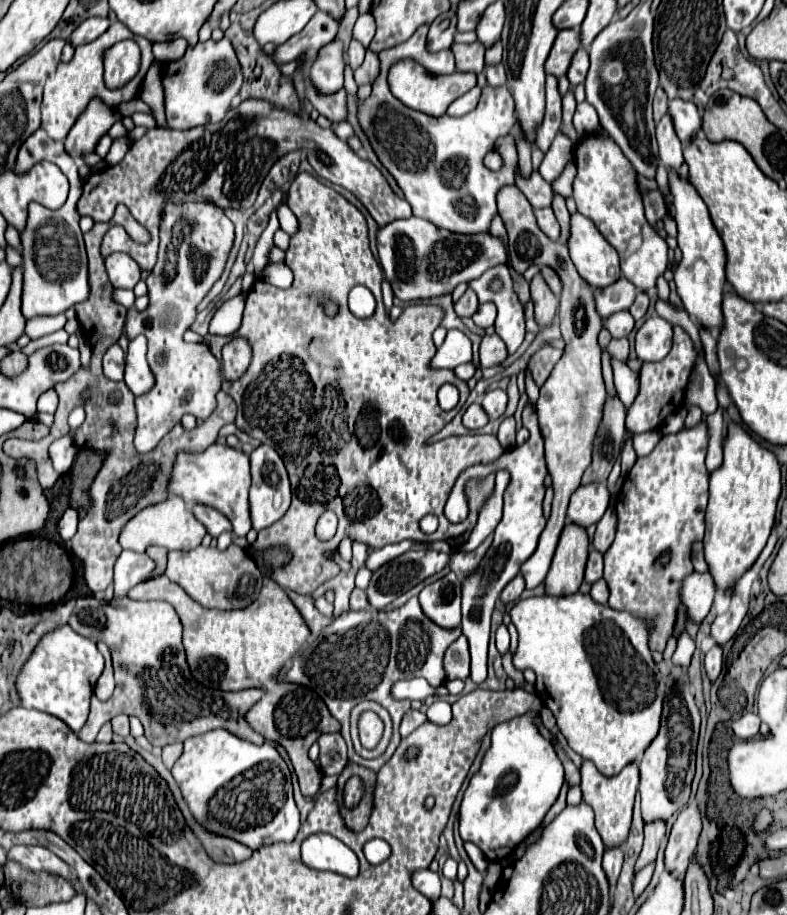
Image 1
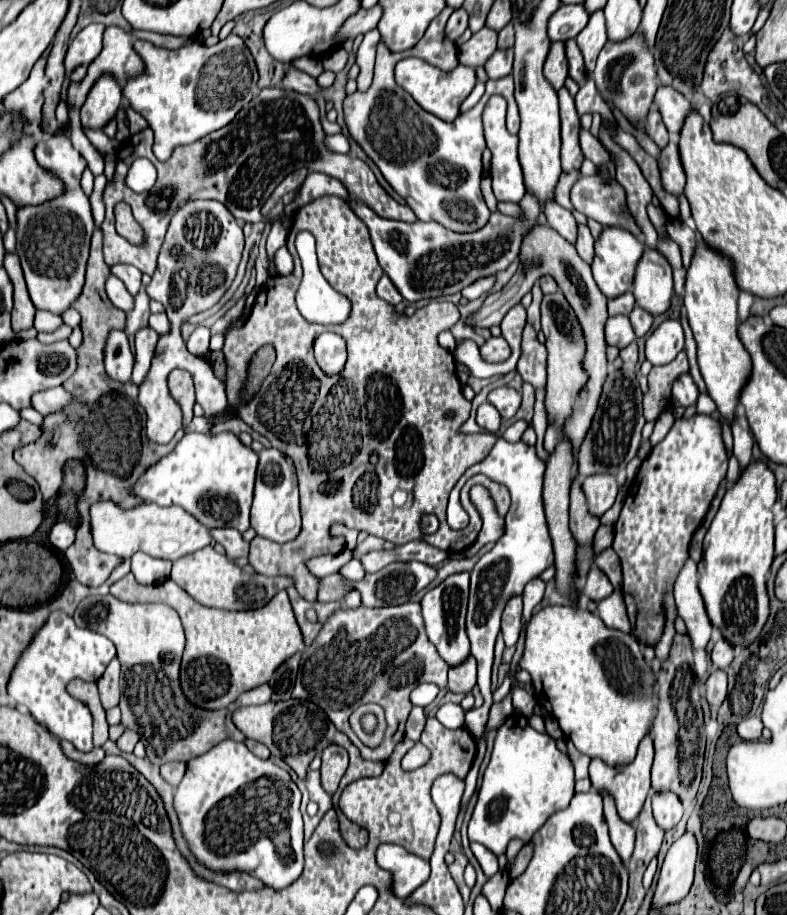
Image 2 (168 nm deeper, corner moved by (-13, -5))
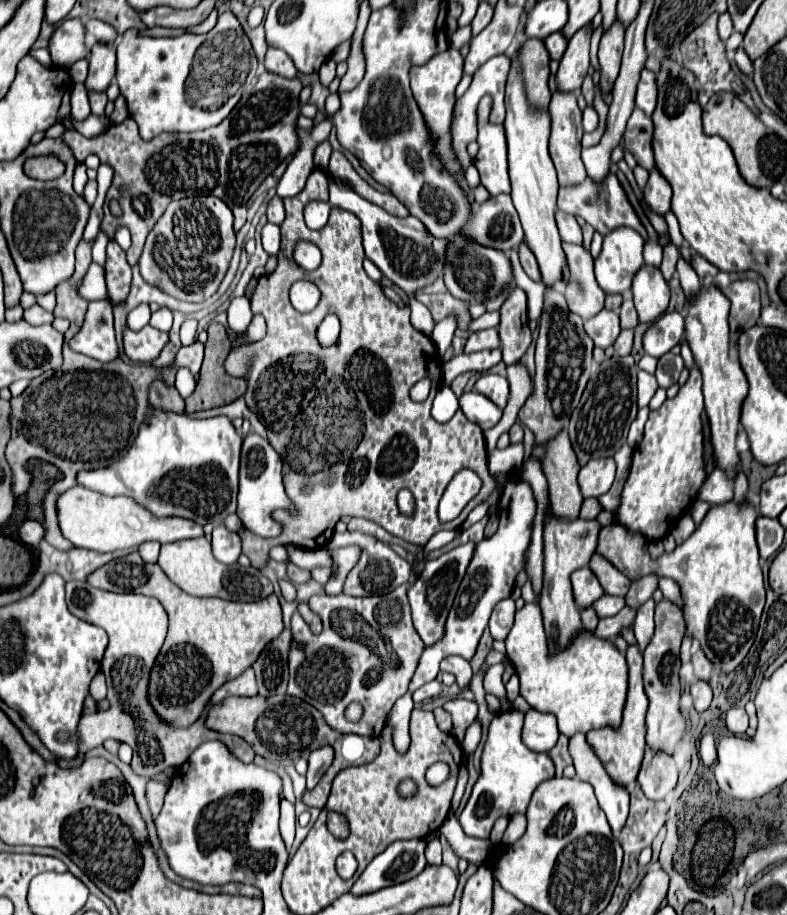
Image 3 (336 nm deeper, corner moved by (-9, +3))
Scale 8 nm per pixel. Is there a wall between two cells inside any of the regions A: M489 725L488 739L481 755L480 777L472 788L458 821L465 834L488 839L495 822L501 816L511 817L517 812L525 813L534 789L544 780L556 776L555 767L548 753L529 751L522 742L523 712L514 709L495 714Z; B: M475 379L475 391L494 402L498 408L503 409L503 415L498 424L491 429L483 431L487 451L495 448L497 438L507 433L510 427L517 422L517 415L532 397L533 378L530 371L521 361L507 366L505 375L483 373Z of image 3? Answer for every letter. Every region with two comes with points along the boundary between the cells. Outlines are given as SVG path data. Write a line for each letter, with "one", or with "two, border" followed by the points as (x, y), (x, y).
A: one
B: two, border (505, 375), (509, 392), (503, 408)

